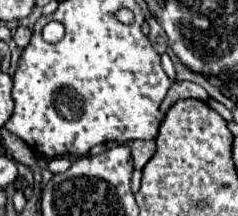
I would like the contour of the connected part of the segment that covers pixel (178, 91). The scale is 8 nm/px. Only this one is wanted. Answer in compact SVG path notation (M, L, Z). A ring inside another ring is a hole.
M174 82L174 84L170 86L170 90L168 90L168 94L166 94L166 98L164 98L160 110L166 114L168 108L170 108L174 102L184 100L184 98L206 100L208 94L206 94L206 90L204 90L202 86L198 86L198 84L194 84L194 82Z

